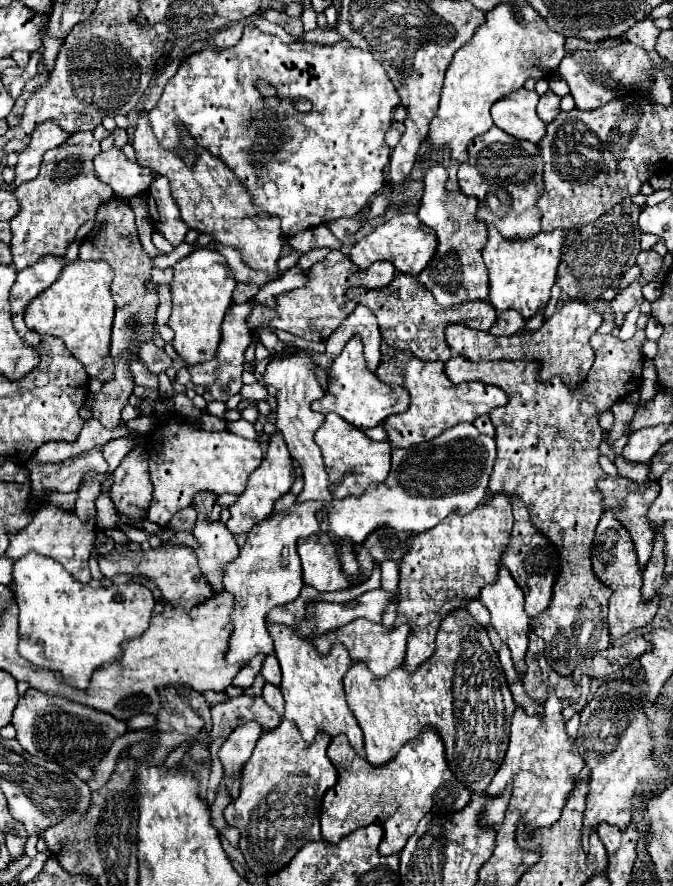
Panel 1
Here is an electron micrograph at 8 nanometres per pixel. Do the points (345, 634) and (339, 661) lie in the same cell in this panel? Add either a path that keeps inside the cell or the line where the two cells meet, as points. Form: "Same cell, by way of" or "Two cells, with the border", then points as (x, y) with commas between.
Two cells, with the border (312, 639), (321, 654), (328, 654), (328, 649), (336, 641), (341, 641), (347, 647), (352, 661)

